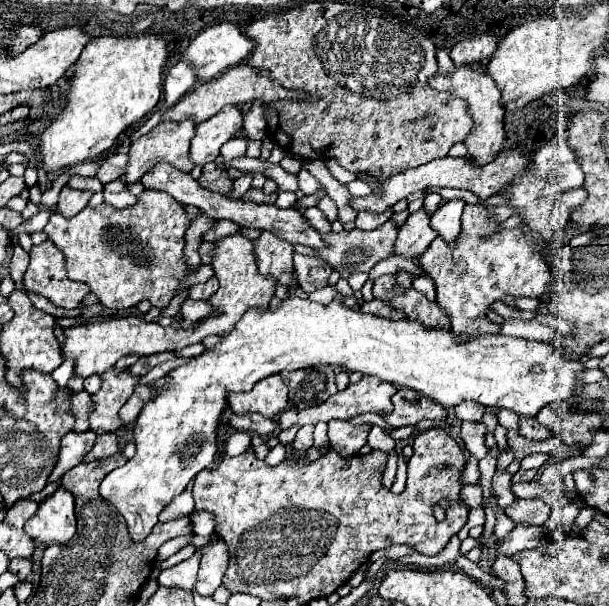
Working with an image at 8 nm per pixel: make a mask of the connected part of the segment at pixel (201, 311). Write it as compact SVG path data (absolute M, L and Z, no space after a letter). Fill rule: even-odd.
M186 300L186 304L182 304L182 316L190 322L200 322L206 320L210 314L214 316L214 306L208 304L208 300Z

